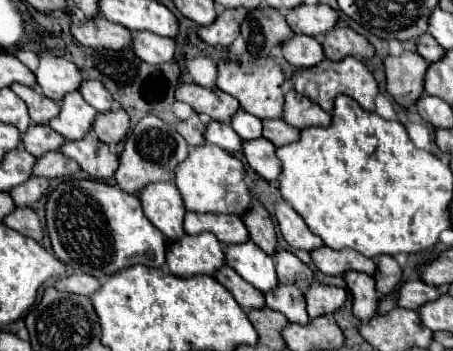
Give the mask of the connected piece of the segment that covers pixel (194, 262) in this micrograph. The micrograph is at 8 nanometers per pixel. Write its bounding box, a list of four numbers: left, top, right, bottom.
[166,233,224,277]

